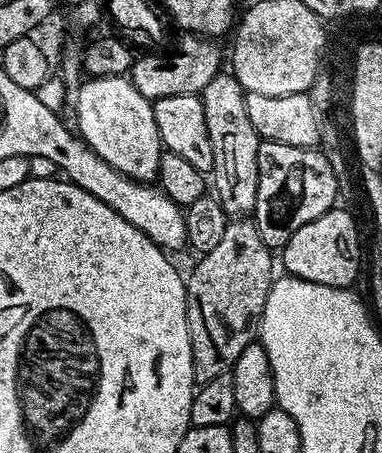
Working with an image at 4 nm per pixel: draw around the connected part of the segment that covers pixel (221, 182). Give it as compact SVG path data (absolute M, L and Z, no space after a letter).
M221 72L205 84L201 95L205 108L206 127L209 128L209 144L213 144L213 164L216 190L214 197L232 219L250 215L257 200L257 152L261 141L253 128L247 111L247 94L234 73Z

